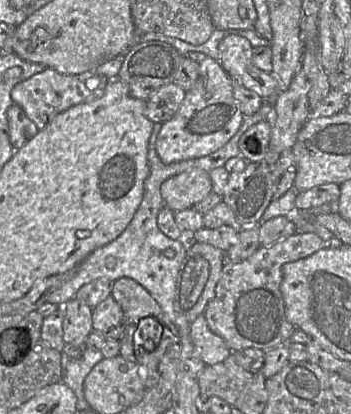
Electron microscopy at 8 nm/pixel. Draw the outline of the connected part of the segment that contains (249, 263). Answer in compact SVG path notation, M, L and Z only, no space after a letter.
M296 232L269 246L260 246L251 256L239 261L226 260L214 297L204 311L210 329L219 335L232 352L246 348L267 351L286 344L295 327L286 319L283 296L280 290L282 266L308 257L327 247L317 234Z

